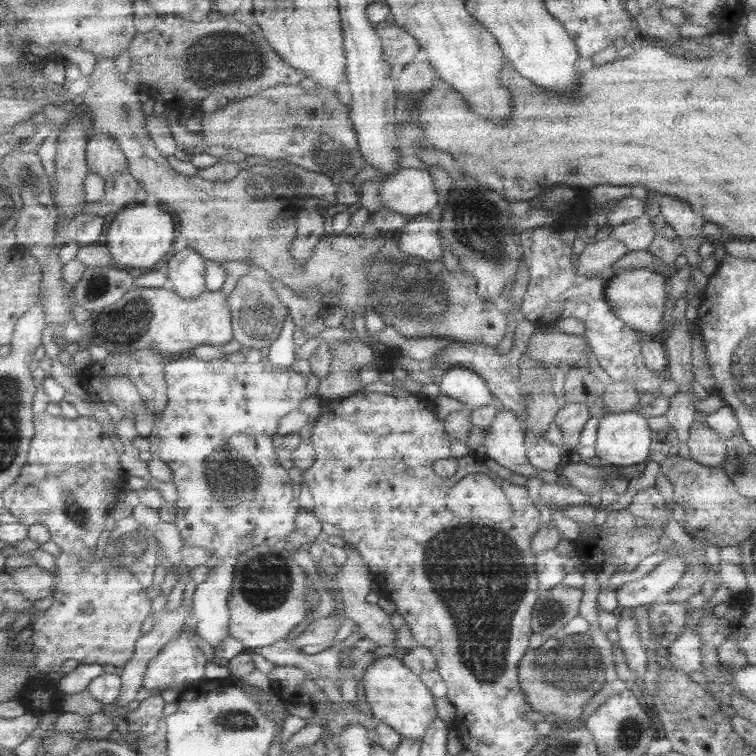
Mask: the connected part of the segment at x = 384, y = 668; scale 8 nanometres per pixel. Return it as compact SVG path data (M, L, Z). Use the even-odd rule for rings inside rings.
M387 656L373 662L363 676L363 688L367 696L367 704L373 710L375 722L389 724L397 732L403 734L403 738L409 740L423 740L427 736L427 730L437 718L435 710L435 696L431 694L431 688L423 684L421 676L415 674L401 658Z

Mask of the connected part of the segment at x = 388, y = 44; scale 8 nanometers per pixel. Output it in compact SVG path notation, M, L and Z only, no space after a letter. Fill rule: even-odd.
M383 22L375 26L381 40L383 40L383 48L385 48L385 60L387 64L393 66L409 66L409 62L417 56L417 52L421 50L417 38L413 38L413 34L409 34L407 30L403 30L401 26Z

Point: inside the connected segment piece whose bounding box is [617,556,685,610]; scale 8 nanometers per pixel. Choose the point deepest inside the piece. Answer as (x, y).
(653, 587)

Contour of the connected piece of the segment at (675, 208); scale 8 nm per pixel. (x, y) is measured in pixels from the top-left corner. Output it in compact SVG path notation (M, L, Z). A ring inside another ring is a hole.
M661 196L659 200L659 216L675 230L677 236L681 238L691 238L701 234L701 228L705 224L701 214L691 212L691 208L671 196Z

